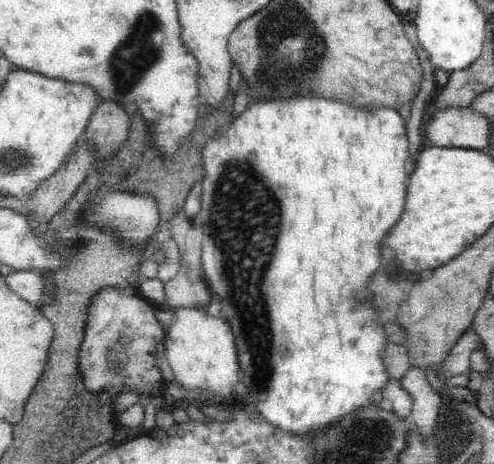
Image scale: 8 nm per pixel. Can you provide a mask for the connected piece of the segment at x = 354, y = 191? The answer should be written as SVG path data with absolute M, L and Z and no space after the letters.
M317 97L269 99L249 105L243 111L243 115L223 131L223 135L209 141L207 145L203 143L201 149L203 149L202 165L205 175L202 181L202 205L199 217L203 234L200 262L211 302L218 302L220 317L228 320L232 334L235 335L241 385L245 389L241 399L245 399L245 403L253 403L253 407L257 407L257 411L261 411L261 415L269 419L269 423L277 423L277 427L285 427L287 431L297 431L299 435L309 431L319 431L321 427L329 427L333 419L339 419L349 411L357 411L367 403L373 403L375 391L381 391L388 381L388 374L381 360L388 340L383 324L375 320L376 308L365 304L367 300L361 295L369 293L369 284L374 282L375 271L381 269L381 256L385 253L383 247L379 245L401 217L405 205L403 185L408 178L405 161L409 153L403 117L385 107L379 107L371 113L363 113L349 109L343 103L325 101Z

